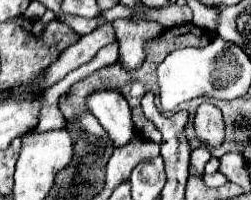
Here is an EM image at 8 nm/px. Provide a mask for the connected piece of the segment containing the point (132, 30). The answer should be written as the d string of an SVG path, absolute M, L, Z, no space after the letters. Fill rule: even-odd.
M117 19L112 22L119 40L119 60L127 70L135 70L141 66L143 62L143 44L149 38L155 38L163 32L161 24L157 22L147 22L147 20L133 20Z

